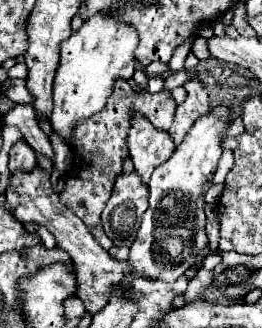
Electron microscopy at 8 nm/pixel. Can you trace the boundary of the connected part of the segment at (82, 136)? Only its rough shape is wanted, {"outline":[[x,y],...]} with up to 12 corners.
{"outline":[[115,82],[105,108],[73,128],[59,194],[105,250],[101,210],[139,112],[169,130],[169,90]]}

